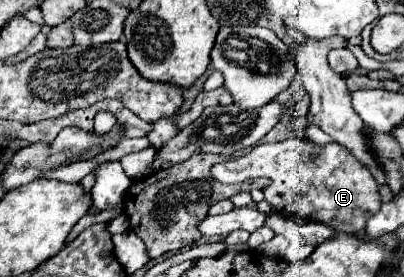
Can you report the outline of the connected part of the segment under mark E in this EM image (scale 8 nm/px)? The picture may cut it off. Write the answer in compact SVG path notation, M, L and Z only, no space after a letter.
M296 138L276 144L258 144L242 158L216 164L212 174L222 184L238 184L258 178L254 174L266 174L272 182L264 188L264 196L280 214L294 216L304 212L306 222L324 222L346 234L362 232L368 218L382 206L378 184L370 178L370 172L364 166L358 166L358 162L350 158L350 152L336 142L322 146L322 154L314 160L310 160L308 154L302 154L302 142Z

